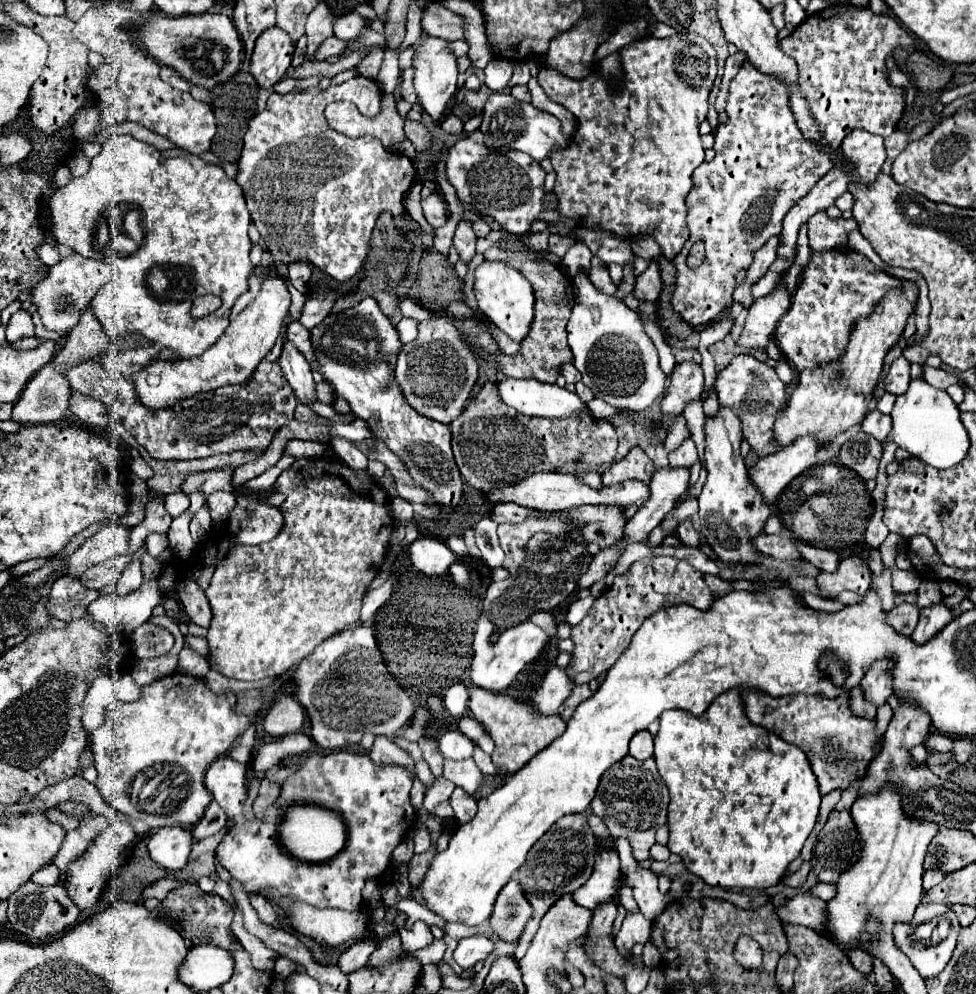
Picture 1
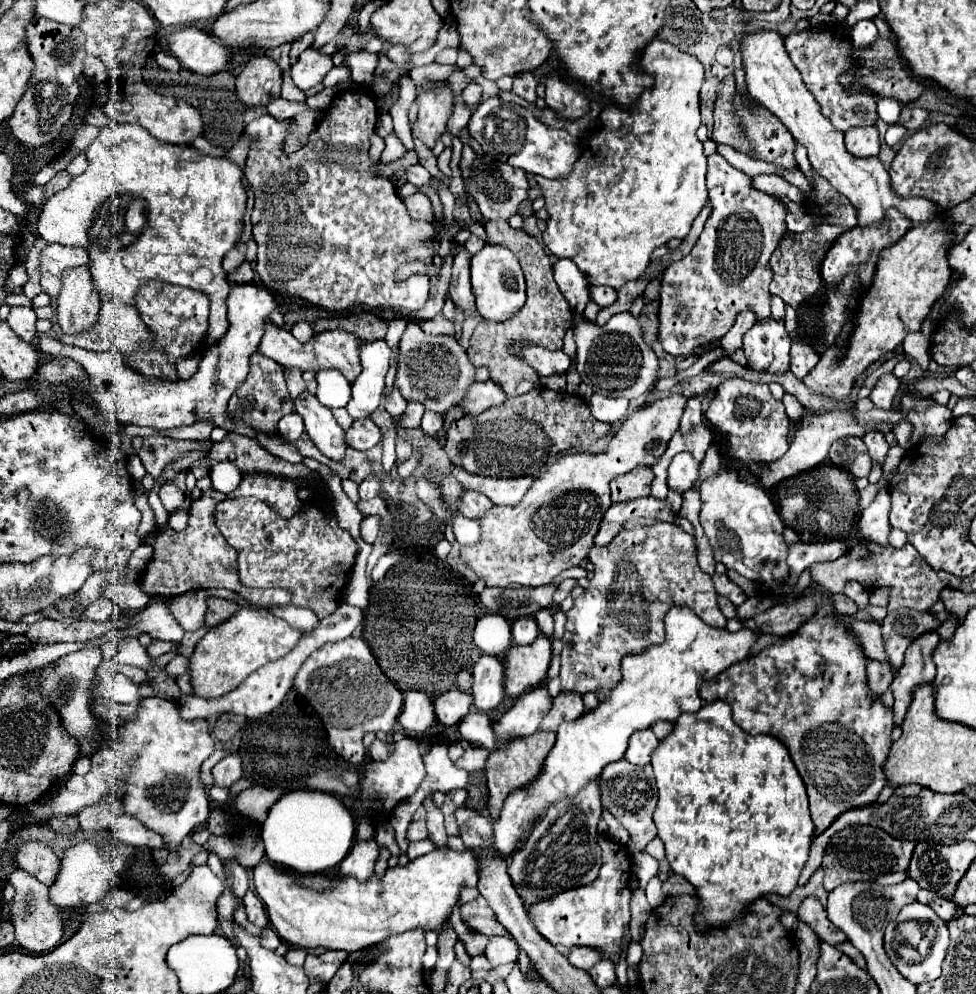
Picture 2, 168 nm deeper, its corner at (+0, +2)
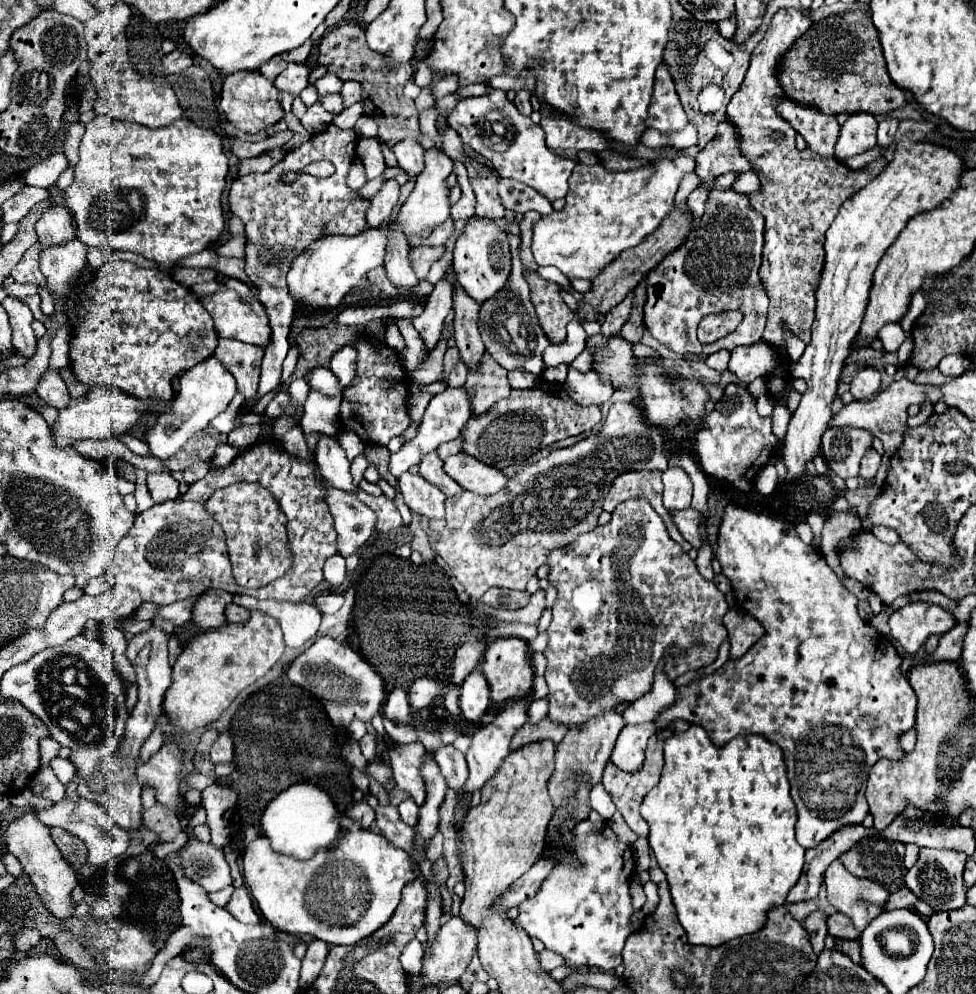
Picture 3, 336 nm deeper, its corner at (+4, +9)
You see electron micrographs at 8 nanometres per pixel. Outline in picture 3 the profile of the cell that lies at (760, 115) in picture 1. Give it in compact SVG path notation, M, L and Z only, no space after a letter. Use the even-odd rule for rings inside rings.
M713 189L705 201L705 215L699 231L695 231L681 247L671 251L647 275L647 303L645 327L667 349L685 355L711 355L719 349L735 349L737 345L751 345L761 339L767 319L769 297L759 279L761 251L763 251L765 219L751 207L747 195L735 189ZM737 309L743 313L739 327L725 339L701 343L695 339L697 325L711 313Z

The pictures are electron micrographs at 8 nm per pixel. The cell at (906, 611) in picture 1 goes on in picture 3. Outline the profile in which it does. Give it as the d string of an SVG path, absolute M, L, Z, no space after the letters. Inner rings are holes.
M917 601L891 613L891 639L905 653L915 653L931 633L943 635L955 625L955 617L939 605Z

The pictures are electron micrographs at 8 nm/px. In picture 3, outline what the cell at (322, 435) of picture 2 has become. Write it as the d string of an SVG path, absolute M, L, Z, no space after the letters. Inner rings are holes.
M317 433L319 441L317 441L317 449L315 449L315 461L321 469L321 475L339 489L351 491L355 493L357 487L353 487L353 479L349 473L349 459L343 451L343 447L339 445L339 441L333 435L327 433Z

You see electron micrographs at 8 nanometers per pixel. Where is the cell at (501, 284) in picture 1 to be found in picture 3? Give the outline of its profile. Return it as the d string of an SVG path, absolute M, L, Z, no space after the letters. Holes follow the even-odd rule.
M469 221L465 231L457 237L453 249L453 271L457 283L479 303L497 295L509 281L511 275L511 251L507 243L507 233L495 227L493 221Z

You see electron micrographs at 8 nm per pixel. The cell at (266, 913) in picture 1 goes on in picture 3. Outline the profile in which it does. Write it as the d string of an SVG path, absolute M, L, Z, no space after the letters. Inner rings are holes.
M245 885L239 887L239 889L235 889L235 893L231 895L231 901L227 903L227 911L229 911L235 919L239 919L241 923L257 925L257 923L261 921L259 915L255 913L255 909L253 909L253 901L251 901L249 891L247 891Z

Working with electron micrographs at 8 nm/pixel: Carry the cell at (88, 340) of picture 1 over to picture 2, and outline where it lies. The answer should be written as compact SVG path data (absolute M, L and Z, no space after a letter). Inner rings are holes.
M89 268L63 272L63 288L55 300L57 324L65 334L79 334L97 322L99 296L93 288Z

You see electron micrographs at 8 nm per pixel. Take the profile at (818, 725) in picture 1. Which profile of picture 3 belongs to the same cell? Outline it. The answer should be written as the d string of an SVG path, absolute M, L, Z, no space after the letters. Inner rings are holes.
M727 503L717 545L715 557L733 585L737 605L763 623L765 635L741 659L729 659L715 673L679 687L675 705L663 711L655 725L685 719L705 727L717 745L745 733L761 733L775 741L783 749L797 805L797 841L811 849L841 825L863 823L869 811L865 799L869 769L883 757L903 757L897 737L913 729L917 697L907 677L899 673L897 649L859 617L857 597L841 585L825 557L797 537L795 525Z

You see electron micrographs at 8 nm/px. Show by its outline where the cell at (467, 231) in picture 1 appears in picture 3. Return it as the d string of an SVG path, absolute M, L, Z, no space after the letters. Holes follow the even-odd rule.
M455 285L453 291L453 309L455 309L455 343L461 353L463 363L475 365L479 357L483 355L485 347L481 341L481 333L477 327L479 309L481 305L477 301L471 301L461 285Z

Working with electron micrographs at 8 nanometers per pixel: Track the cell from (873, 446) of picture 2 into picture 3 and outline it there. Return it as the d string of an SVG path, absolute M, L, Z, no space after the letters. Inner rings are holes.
M871 447L865 453L865 457L861 459L861 473L859 473L859 477L863 477L865 481L871 481L875 477L875 473L877 473L879 465L881 465L881 455Z

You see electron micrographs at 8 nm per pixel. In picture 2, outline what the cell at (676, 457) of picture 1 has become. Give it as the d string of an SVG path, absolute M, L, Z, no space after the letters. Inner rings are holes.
M681 452L673 456L669 464L669 476L667 476L669 490L677 494L685 494L695 484L697 470L699 470L699 462L689 452Z

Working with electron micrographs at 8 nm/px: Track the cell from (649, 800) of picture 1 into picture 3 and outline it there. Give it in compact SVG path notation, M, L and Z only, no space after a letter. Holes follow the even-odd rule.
M669 729L665 731L657 731L651 741L649 741L649 747L647 747L647 757L643 761L643 767L635 773L625 773L625 771L617 771L617 765L613 765L611 761L605 765L605 771L603 771L603 785L607 789L607 793L611 795L613 803L617 805L617 811L623 815L623 819L627 821L627 825L639 835L639 837L647 837L649 835L649 825L643 821L643 817L639 815L639 805L645 797L645 793L649 789L653 789L659 779L661 779L661 769L663 769L663 741L671 735Z

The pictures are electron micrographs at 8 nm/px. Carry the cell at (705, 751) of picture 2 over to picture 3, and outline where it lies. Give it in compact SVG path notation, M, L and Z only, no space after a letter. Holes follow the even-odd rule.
M691 725L685 733L673 735L665 741L665 767L661 781L651 789L643 803L641 803L641 815L649 823L649 845L657 857L659 867L667 875L669 889L673 895L673 903L677 907L677 917L687 931L687 939L691 945L721 945L727 943L733 937L741 937L747 933L755 933L759 925L763 925L763 913L771 905L783 905L787 891L799 881L805 865L805 849L795 839L795 823L797 823L797 809L791 799L791 785L787 779L787 765L783 759L783 751L779 745L771 743L763 735L737 735L733 741L725 743L723 747L717 747L711 741L711 735L701 725Z

